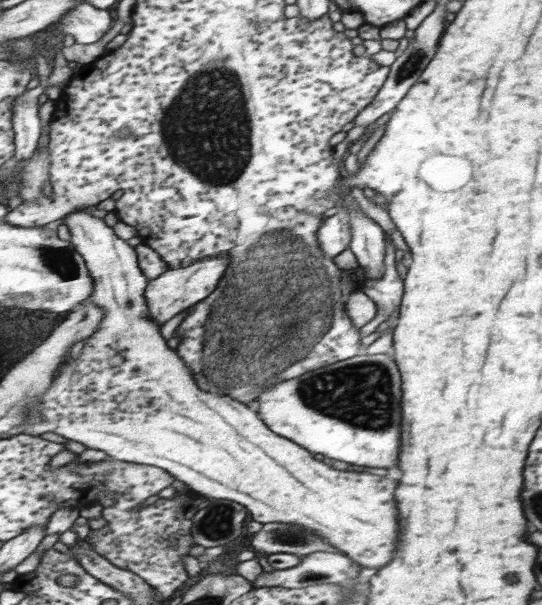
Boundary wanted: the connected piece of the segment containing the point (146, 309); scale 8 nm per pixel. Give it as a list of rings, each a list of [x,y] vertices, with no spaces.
[[[87,208],[75,210],[65,218],[65,223],[71,229],[71,242],[76,247],[77,252],[83,256],[85,262],[88,264],[89,272],[95,278],[93,296],[89,297],[89,302],[97,304],[99,308],[105,310],[105,319],[103,323],[97,327],[95,334],[91,335],[86,340],[85,345],[79,355],[79,358],[89,358],[89,362],[93,362],[93,366],[89,366],[89,370],[93,370],[93,374],[85,376],[83,380],[71,380],[71,384],[53,384],[45,395],[43,401],[37,405],[31,405],[27,409],[27,433],[33,436],[43,436],[47,432],[54,432],[65,439],[80,442],[86,448],[93,448],[93,450],[102,450],[111,459],[125,460],[125,462],[139,463],[142,465],[158,466],[163,470],[168,470],[177,480],[185,482],[187,488],[191,491],[197,492],[199,498],[206,500],[225,500],[236,504],[241,504],[246,510],[248,515],[251,514],[250,521],[257,522],[260,525],[267,524],[267,522],[289,522],[289,524],[301,524],[308,532],[319,534],[323,537],[329,545],[333,547],[350,560],[353,560],[357,566],[369,567],[371,569],[381,568],[383,564],[389,562],[389,558],[393,556],[393,540],[397,534],[397,520],[395,520],[395,502],[393,502],[393,490],[395,490],[395,482],[387,480],[379,474],[383,472],[370,471],[365,474],[365,471],[349,472],[343,470],[335,470],[331,466],[325,466],[319,460],[313,460],[308,450],[300,447],[297,443],[291,442],[287,438],[283,438],[277,433],[273,433],[259,418],[254,407],[245,405],[245,403],[231,398],[229,395],[222,395],[217,392],[212,393],[209,391],[201,390],[196,379],[193,378],[192,370],[185,365],[185,359],[177,353],[176,349],[169,346],[168,340],[163,338],[161,334],[161,327],[157,321],[153,321],[150,314],[150,305],[148,298],[145,297],[146,291],[149,287],[150,278],[145,276],[144,270],[140,267],[140,257],[137,254],[137,249],[131,247],[131,244],[123,238],[119,238],[115,234],[115,226],[107,226],[103,218],[97,218],[87,212]]]

